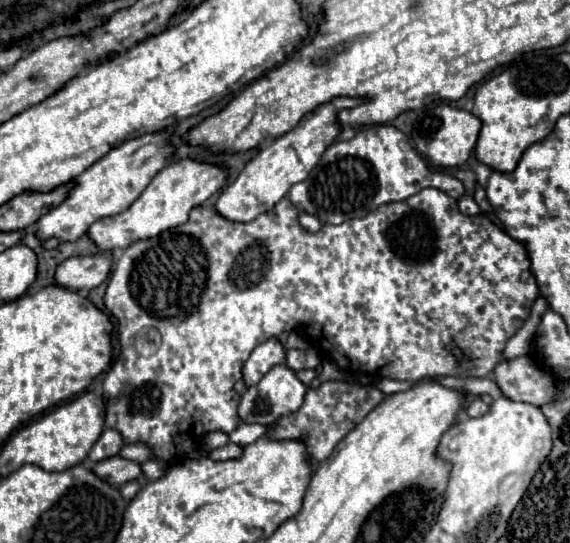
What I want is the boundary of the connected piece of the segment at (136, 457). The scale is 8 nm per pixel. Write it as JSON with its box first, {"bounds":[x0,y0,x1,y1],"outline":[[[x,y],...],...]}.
{"bounds":[120,441,152,463],"outline":[[[138,441],[138,443],[130,443],[130,445],[126,445],[126,447],[120,451],[120,455],[122,455],[122,457],[126,457],[126,459],[132,459],[132,461],[144,463],[144,461],[148,461],[148,459],[150,459],[152,449],[150,449],[146,443]]]}

